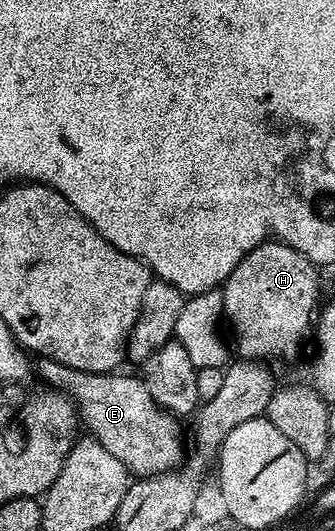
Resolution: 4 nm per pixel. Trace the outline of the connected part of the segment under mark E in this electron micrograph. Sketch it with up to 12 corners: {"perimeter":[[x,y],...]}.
{"perimeter":[[40,358],[41,383],[76,403],[129,475],[185,461],[179,421],[143,377]]}

